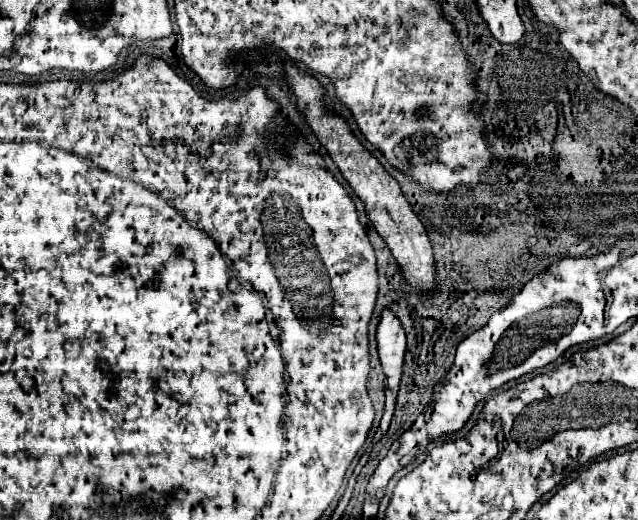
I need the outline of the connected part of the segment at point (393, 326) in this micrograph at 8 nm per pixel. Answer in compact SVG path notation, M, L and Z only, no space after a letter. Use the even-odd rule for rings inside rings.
M390 309L382 311L380 323L376 327L376 343L378 343L380 363L386 375L386 409L379 428L382 429L380 431L382 437L388 431L390 417L394 413L394 403L396 403L396 393L398 393L398 383L400 383L404 353L406 353L406 331L400 319Z

